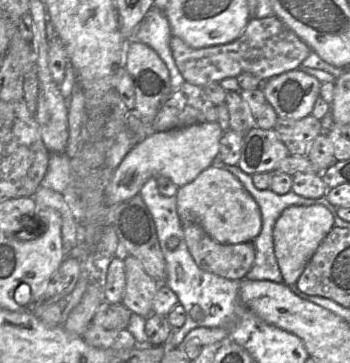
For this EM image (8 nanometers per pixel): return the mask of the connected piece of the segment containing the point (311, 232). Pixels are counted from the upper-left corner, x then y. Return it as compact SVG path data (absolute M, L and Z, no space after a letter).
M320 204L293 205L281 213L273 228L273 242L275 256L286 285L296 285L307 263L334 226L333 215Z

